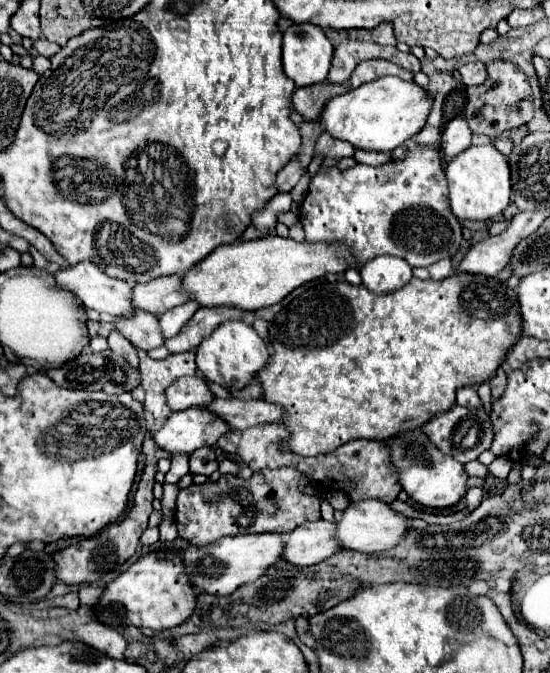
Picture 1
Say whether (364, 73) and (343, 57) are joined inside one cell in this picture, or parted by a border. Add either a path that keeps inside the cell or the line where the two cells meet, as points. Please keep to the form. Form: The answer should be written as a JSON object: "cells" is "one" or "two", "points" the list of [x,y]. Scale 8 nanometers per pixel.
{"cells":"two","points":[[349,82],[357,65],[361,61],[369,59],[386,59],[414,74]]}

